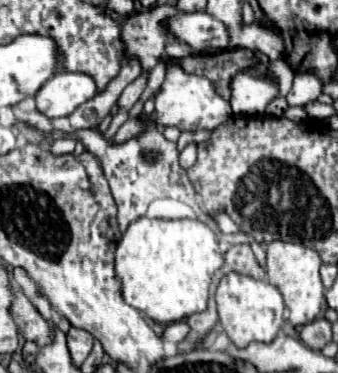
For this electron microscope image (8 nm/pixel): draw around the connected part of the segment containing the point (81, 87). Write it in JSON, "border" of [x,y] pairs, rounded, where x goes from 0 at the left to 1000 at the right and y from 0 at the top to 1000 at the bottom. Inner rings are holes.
{"border":[[[178,188],[107,252],[112,295],[142,316],[207,311],[237,279],[284,252],[284,220],[243,193]]]}

